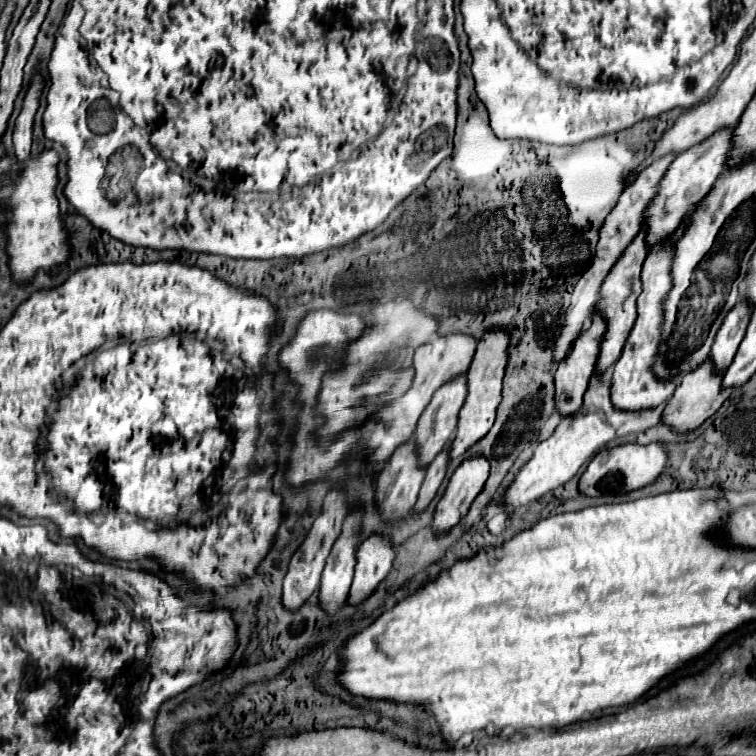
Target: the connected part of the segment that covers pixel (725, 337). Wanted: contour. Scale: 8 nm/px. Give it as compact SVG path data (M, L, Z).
M739 301L729 311L729 315L723 319L723 325L711 347L711 361L715 361L715 365L719 365L719 369L725 371L731 365L733 355L737 353L737 347L749 325L749 319L751 319L751 311L745 301Z

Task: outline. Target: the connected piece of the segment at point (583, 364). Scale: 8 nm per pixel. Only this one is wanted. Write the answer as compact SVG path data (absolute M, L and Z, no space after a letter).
M593 315L593 325L575 341L573 351L567 361L563 361L555 373L555 405L561 417L575 413L583 403L583 393L587 391L591 373L595 369L595 359L599 353L599 341L605 333L605 321Z

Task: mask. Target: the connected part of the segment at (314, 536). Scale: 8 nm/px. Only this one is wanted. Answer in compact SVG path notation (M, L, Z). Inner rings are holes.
M329 493L325 499L325 505L323 505L323 513L315 519L307 539L303 541L303 545L299 547L299 551L293 555L293 559L289 563L289 573L283 581L283 605L289 611L297 611L319 589L319 579L321 579L321 571L325 567L325 559L327 559L335 539L341 533L345 515L347 515L347 507L343 503L343 497L337 493Z

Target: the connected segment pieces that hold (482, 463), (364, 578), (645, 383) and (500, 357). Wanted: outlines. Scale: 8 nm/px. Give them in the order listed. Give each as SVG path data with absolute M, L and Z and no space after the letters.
M473 457L457 467L435 511L433 523L435 535L449 533L469 513L469 507L477 497L477 493L483 489L487 475L489 463L483 457Z
M369 537L365 543L359 545L355 577L349 591L349 605L357 607L371 597L377 585L391 571L393 559L395 559L395 553L391 545L381 537Z
M661 243L651 249L651 253L647 255L647 259L643 263L643 271L641 271L643 293L639 295L639 301L637 301L637 319L635 319L635 325L633 325L629 339L623 347L623 353L613 367L611 403L617 409L647 411L647 409L665 405L669 401L671 393L675 391L673 383L661 383L651 373L651 365L653 365L657 345L659 345L659 335L661 335L661 321L663 321L661 303L663 303L667 291L671 289L671 275L669 275L671 257L673 257L673 247L667 243Z
M485 333L485 337L479 341L473 363L467 371L467 397L459 411L459 423L455 437L449 443L449 459L455 459L469 451L477 441L481 441L495 421L495 409L501 401L501 379L503 379L503 367L507 365L507 333Z

